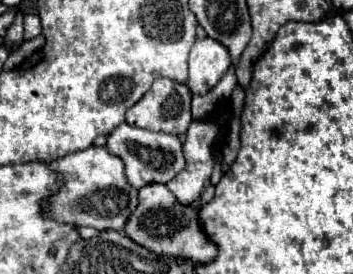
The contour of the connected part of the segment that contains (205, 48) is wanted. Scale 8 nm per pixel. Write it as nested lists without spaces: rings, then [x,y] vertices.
[[[211,38],[197,40],[189,54],[189,90],[197,96],[205,96],[219,84],[229,64],[229,52],[219,42]]]

